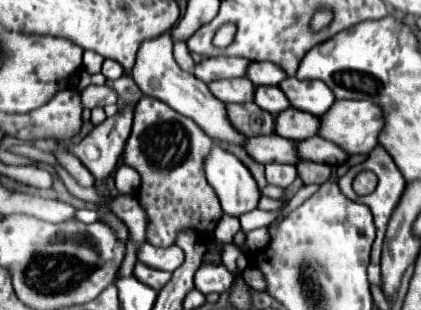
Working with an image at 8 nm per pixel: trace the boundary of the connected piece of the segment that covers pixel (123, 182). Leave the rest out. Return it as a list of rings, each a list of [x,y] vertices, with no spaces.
[[[123,163],[115,173],[115,187],[123,195],[135,195],[139,189],[139,173]]]

